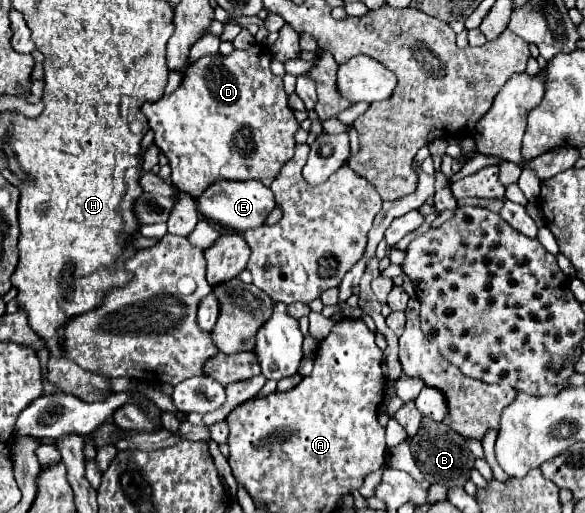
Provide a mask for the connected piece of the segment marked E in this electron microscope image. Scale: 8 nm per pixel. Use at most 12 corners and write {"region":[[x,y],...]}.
{"region":[[259,180],[215,182],[197,210],[239,232],[275,208]]}

